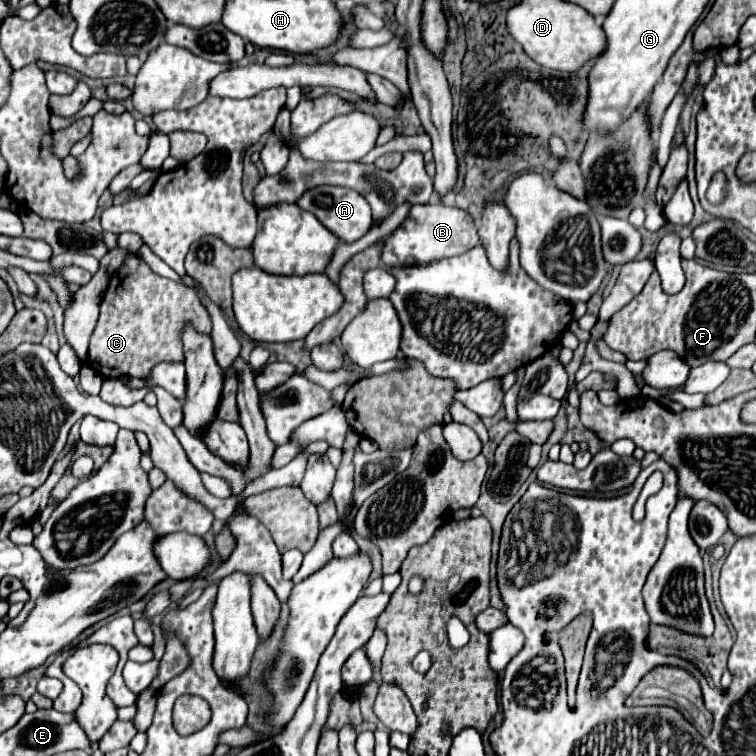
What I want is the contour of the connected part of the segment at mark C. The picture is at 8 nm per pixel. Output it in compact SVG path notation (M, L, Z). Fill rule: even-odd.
M128 254L126 262L112 274L106 294L100 304L100 320L90 340L88 362L90 366L102 374L104 378L150 378L150 370L158 362L184 362L184 348L182 348L182 328L186 324L194 324L194 330L202 334L212 332L212 320L206 308L200 304L196 292L186 288L174 280L156 276L148 264L138 254Z

